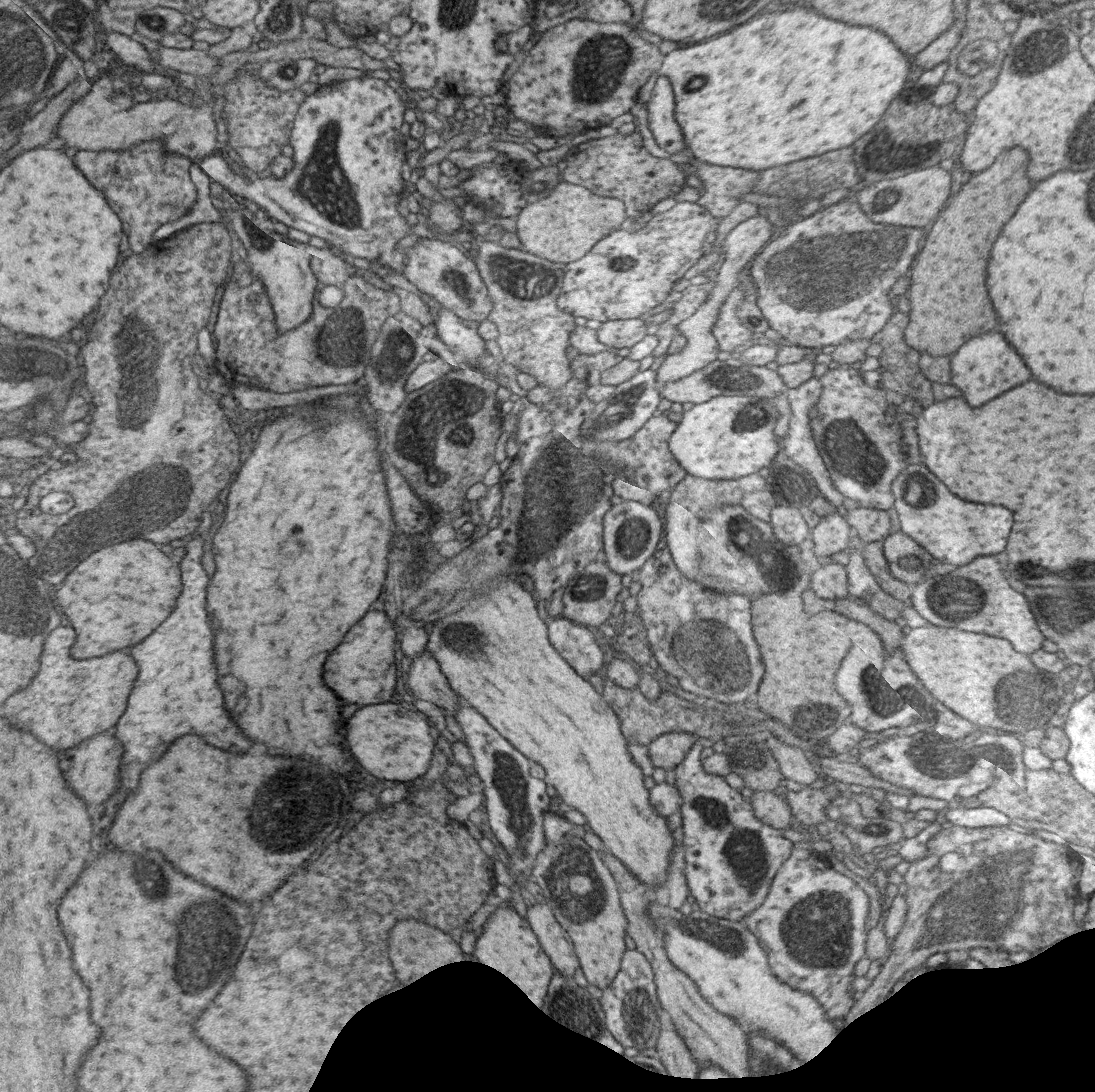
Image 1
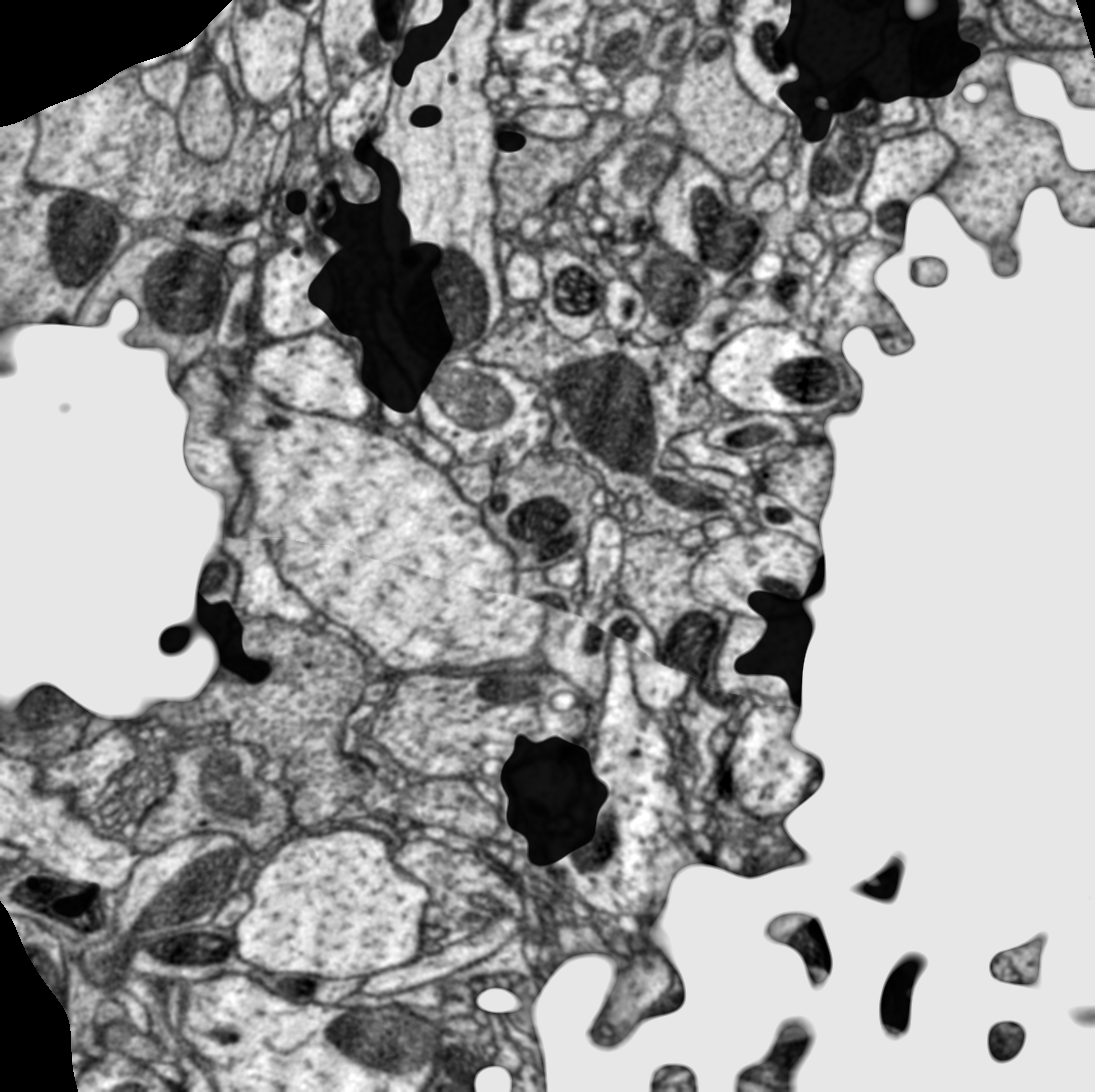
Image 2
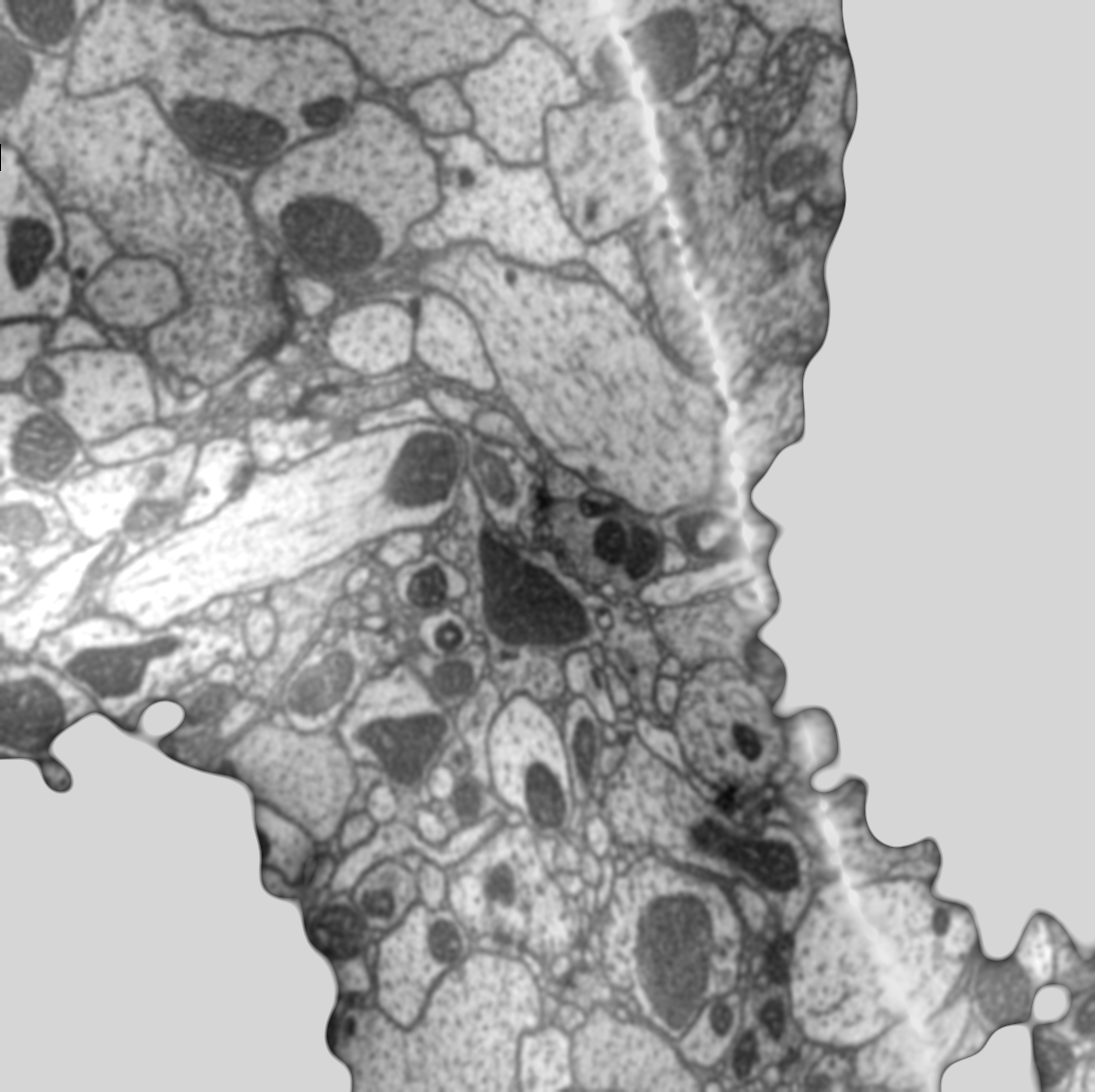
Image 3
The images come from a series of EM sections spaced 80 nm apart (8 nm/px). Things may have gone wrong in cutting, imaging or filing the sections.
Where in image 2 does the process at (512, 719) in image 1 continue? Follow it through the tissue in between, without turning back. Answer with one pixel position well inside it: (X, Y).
(433, 185)

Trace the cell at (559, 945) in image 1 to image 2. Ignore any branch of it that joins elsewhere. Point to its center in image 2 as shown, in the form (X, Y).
(314, 68)

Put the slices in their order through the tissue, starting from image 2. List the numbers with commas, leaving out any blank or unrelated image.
2, 3, 1

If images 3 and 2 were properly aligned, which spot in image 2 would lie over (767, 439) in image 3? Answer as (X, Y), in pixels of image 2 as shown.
(445, 711)

